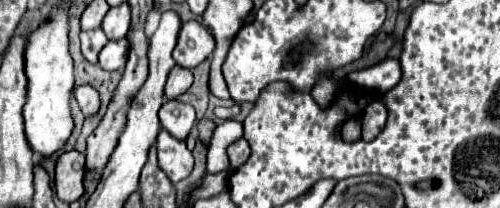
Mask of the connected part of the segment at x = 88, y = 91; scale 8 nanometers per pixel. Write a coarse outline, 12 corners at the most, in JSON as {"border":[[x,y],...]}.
{"border":[[79,86],[77,102],[85,116],[99,112],[99,92]]}

